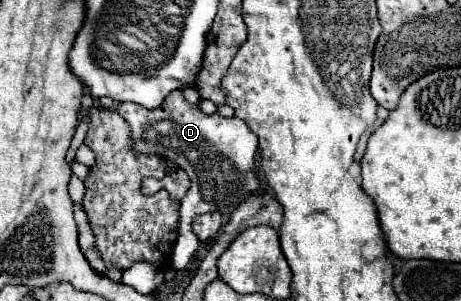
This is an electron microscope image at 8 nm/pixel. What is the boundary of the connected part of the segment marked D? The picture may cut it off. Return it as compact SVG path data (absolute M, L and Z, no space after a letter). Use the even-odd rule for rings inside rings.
M173 91L161 109L145 109L133 103L121 103L119 115L131 127L131 147L137 153L159 155L167 161L177 163L189 177L193 177L191 193L187 193L181 201L181 223L179 237L175 243L175 251L171 255L171 267L181 271L187 267L195 249L199 247L199 239L191 229L195 217L223 209L241 199L241 195L253 193L259 189L259 179L255 175L255 149L257 137L249 131L249 127L237 119L225 119L221 115L205 115L197 105L191 105L183 91Z

